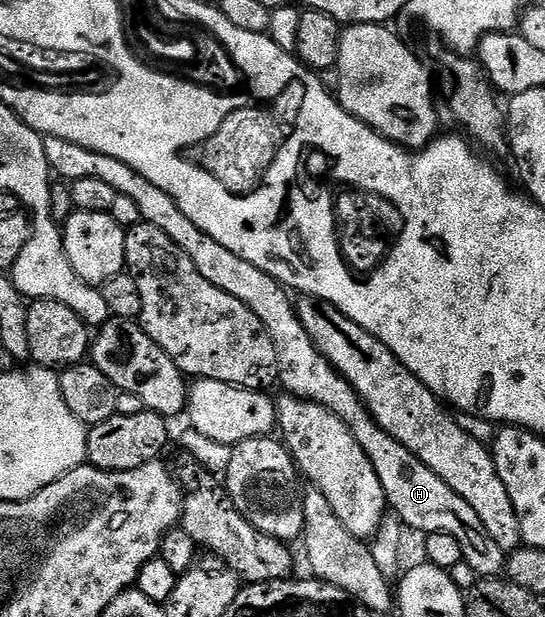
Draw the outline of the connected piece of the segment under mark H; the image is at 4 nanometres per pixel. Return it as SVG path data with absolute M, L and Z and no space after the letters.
M44 137L44 150L49 170L61 182L71 183L87 177L102 179L109 187L114 187L117 194L134 199L141 218L147 224L158 227L158 231L166 231L166 235L170 235L170 239L174 239L174 243L178 243L178 247L190 255L194 267L198 267L199 273L209 283L214 283L214 287L222 287L222 291L226 291L226 295L234 295L234 299L242 299L242 303L246 303L246 307L250 307L250 311L262 319L262 327L270 331L270 339L274 339L274 351L278 351L279 384L284 385L283 392L326 407L338 415L346 427L350 427L354 439L358 439L358 447L366 451L370 463L374 463L374 471L378 471L378 479L382 479L382 491L391 512L396 512L395 516L405 526L408 524L410 528L417 529L420 535L454 535L454 539L458 539L458 547L462 547L464 565L472 568L477 578L496 579L503 574L506 555L502 547L498 547L498 543L486 535L486 527L482 527L482 519L478 519L474 512L473 502L467 501L463 492L446 487L446 483L442 483L442 479L438 479L438 475L434 475L434 471L430 471L422 459L406 451L402 443L395 441L386 431L382 431L382 427L376 425L372 412L365 407L364 400L357 395L354 387L316 350L316 344L310 339L306 327L302 327L302 319L298 319L293 298L288 298L289 290L278 279L266 275L266 271L254 267L254 263L246 263L246 259L241 259L239 255L234 255L234 251L222 247L222 243L210 239L206 231L194 227L194 223L182 215L174 199L166 195L166 191L154 187L150 179L138 175L138 171L126 163L57 137Z

